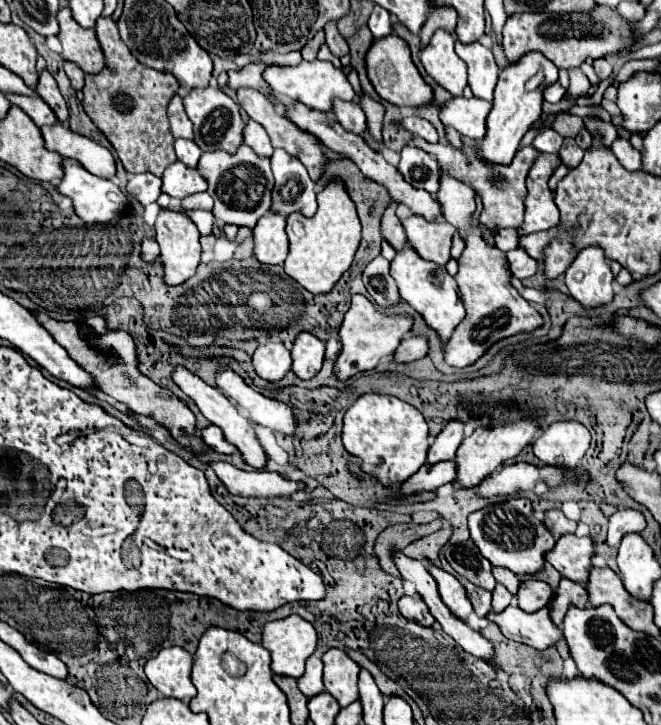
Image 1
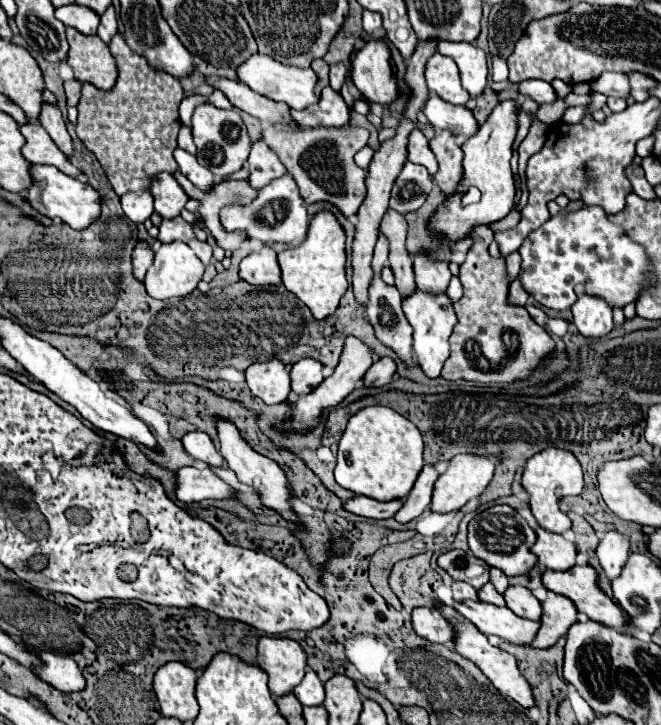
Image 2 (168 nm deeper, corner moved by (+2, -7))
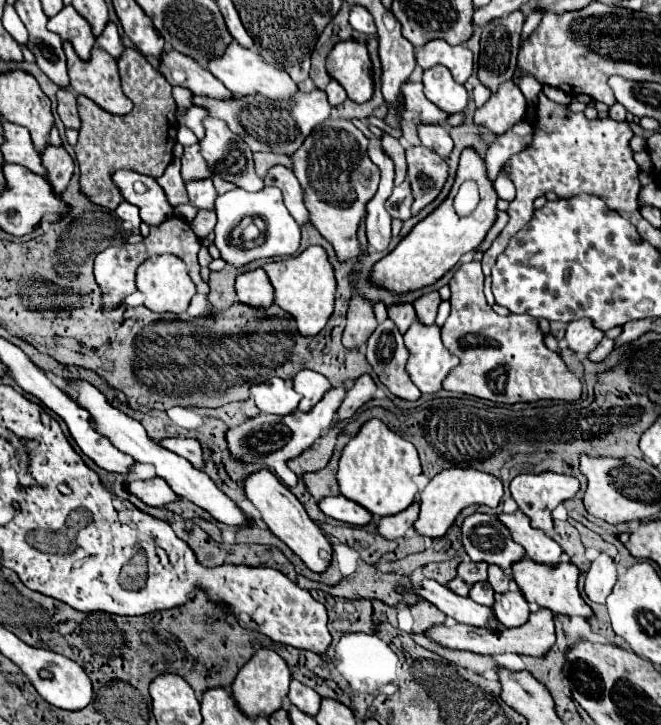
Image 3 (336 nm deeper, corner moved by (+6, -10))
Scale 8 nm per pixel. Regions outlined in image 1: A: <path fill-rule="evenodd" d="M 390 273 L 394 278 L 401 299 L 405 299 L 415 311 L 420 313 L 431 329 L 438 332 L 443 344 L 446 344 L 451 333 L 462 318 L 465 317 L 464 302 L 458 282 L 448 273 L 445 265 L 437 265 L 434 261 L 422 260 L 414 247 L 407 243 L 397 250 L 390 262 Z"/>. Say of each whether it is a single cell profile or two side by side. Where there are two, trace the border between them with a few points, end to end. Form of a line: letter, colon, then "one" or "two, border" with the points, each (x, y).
A: one

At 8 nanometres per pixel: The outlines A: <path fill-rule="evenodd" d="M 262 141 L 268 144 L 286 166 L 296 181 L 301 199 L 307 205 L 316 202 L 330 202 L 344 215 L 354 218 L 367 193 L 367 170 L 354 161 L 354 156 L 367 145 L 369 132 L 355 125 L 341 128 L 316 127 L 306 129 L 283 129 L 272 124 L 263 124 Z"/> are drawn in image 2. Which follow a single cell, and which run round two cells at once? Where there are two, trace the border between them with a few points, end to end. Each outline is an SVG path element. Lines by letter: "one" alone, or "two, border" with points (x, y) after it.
A: one

